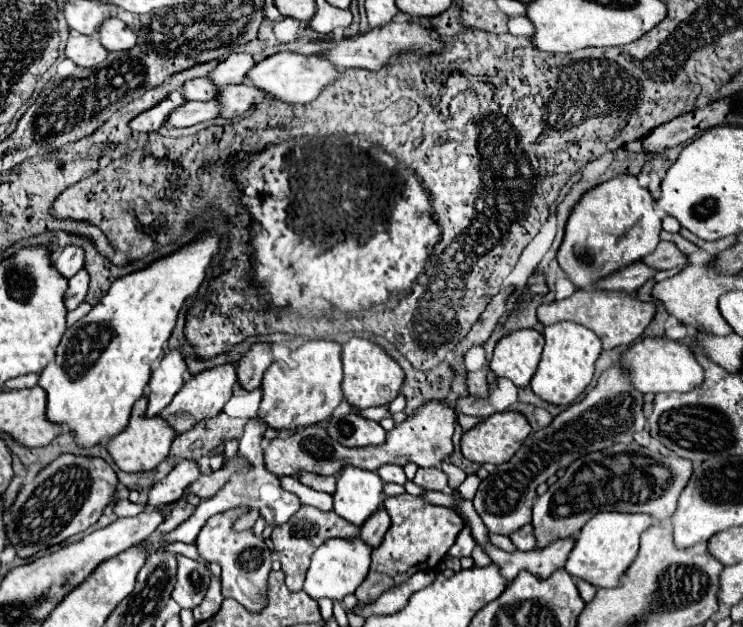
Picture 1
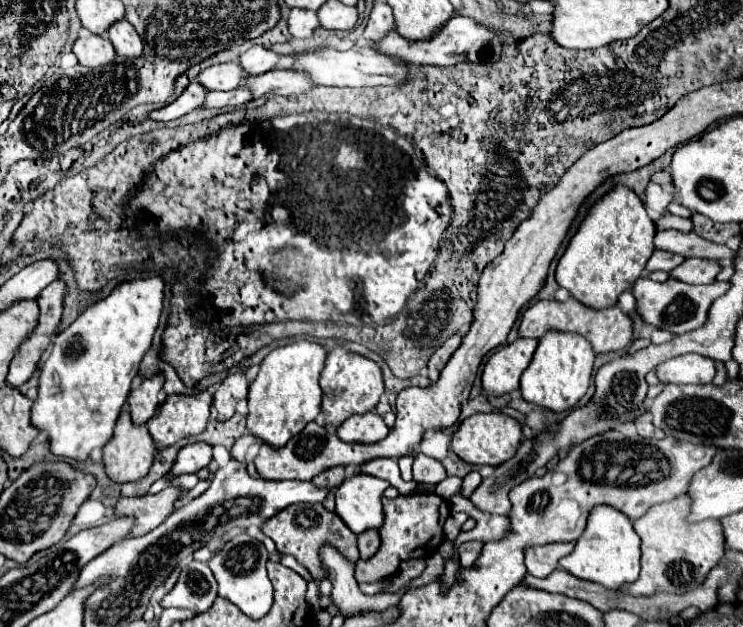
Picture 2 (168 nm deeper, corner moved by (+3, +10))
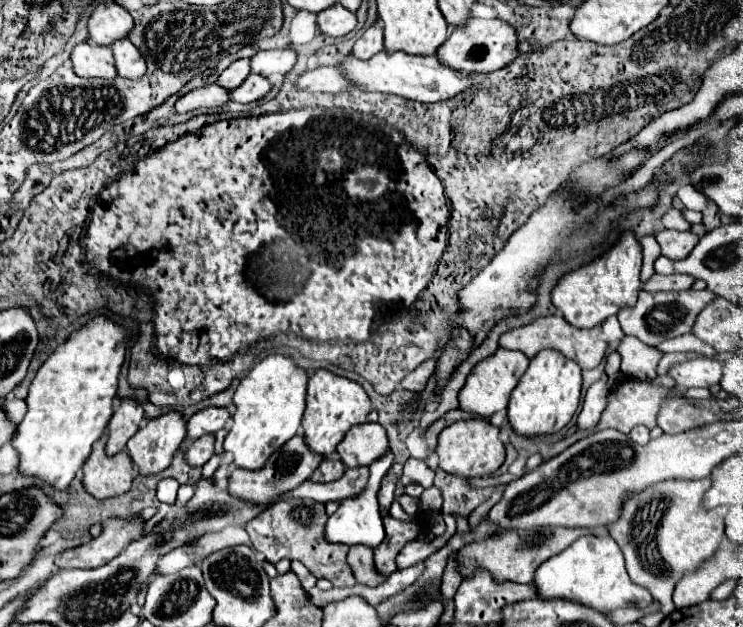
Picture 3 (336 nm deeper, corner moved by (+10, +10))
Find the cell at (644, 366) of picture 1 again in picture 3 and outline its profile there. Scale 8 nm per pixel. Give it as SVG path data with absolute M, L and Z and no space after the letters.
M694 358L684 364L676 364L668 374L676 380L676 386L680 388L710 388L720 382L722 378L722 360L712 360L712 358Z

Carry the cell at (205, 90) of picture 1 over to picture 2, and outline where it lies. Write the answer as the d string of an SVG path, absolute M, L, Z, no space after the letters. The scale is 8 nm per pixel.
M227 62L203 70L197 78L199 84L205 86L205 90L235 90L241 86L243 76L245 72L241 72L241 66L237 62Z

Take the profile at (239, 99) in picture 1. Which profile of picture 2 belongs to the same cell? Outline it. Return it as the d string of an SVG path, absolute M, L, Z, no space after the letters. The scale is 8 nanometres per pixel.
M273 68L265 74L257 76L245 76L243 86L251 92L253 98L261 98L265 94L281 94L281 96L293 96L301 94L313 88L313 82L309 82L307 74L295 72L295 70L283 70Z

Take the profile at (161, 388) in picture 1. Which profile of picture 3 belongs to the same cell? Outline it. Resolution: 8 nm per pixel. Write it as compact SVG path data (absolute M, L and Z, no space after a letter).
M122 400L120 406L114 410L110 422L108 422L108 442L106 442L106 454L114 456L126 448L126 442L130 436L136 434L140 428L140 422L144 418L144 410L134 400Z

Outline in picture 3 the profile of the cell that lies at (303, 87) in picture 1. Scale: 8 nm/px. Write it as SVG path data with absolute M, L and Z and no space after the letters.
M378 52L372 62L358 62L352 54L346 56L342 68L346 70L348 78L354 78L358 82L358 88L370 90L370 92L386 92L396 94L408 100L418 100L424 104L442 102L448 98L454 98L456 94L468 90L472 86L472 80L466 72L454 70L446 64L442 64L436 56L410 56L410 54L386 54Z

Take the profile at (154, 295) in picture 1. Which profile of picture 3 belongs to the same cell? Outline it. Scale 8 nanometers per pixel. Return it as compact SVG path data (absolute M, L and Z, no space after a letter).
M96 316L82 330L74 332L62 346L56 348L54 354L42 364L36 378L32 380L26 404L28 412L18 426L18 432L12 440L20 456L18 472L22 476L34 476L42 484L52 486L56 490L66 490L74 480L76 472L82 468L86 458L90 456L92 444L102 436L110 416L112 416L112 400L118 388L118 374L126 354L126 330L104 316Z

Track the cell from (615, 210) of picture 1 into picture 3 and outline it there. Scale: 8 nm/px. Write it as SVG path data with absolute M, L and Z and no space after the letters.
M624 234L622 240L610 248L602 258L566 274L552 290L552 304L560 310L562 318L574 328L594 328L606 318L616 316L624 306L634 306L640 292L640 266L642 248L632 234Z

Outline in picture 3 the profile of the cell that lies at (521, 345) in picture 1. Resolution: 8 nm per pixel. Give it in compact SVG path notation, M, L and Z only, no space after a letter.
M498 348L498 352L490 358L486 358L484 362L480 362L472 374L468 376L468 382L466 386L460 390L458 394L458 400L460 400L460 408L464 412L470 412L470 414L476 414L478 418L490 418L492 414L508 408L508 400L510 400L510 394L512 390L518 386L522 374L526 372L528 368L528 358L520 352L510 352L510 350L502 350Z

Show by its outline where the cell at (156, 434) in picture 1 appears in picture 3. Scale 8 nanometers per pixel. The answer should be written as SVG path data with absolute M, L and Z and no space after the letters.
M106 434L94 444L90 458L82 468L82 484L88 494L98 500L116 498L130 490L134 480L134 464L126 452L108 458L104 452Z

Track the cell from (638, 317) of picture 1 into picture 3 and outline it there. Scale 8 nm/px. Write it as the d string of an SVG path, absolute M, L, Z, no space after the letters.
M554 314L554 316L538 318L528 326L520 326L520 328L514 328L514 330L502 334L500 348L518 350L518 352L526 354L528 358L534 358L540 350L550 348L550 350L560 352L568 360L574 360L582 370L590 370L590 368L596 368L606 354L606 342L598 340L600 330L602 330L602 326L596 326L594 330L574 330L566 320L562 320L560 314Z

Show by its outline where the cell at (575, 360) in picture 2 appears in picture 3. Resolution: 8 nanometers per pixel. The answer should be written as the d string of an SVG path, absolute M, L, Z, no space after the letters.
M542 350L536 358L532 358L520 386L514 388L508 404L508 422L512 430L524 438L544 436L562 430L572 420L580 402L580 372L582 370L578 370L574 362L562 358L562 354L558 354L556 350Z

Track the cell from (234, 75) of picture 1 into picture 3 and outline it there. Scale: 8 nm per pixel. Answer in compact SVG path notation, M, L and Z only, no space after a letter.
M290 48L284 50L268 50L268 52L256 52L252 56L252 72L262 74L262 76L272 76L272 74L286 74L294 68L296 64L296 52Z

